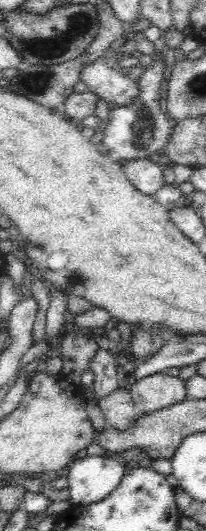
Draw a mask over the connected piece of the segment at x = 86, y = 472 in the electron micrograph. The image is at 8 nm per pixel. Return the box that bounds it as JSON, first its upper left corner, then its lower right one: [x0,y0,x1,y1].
[67,456,127,505]

